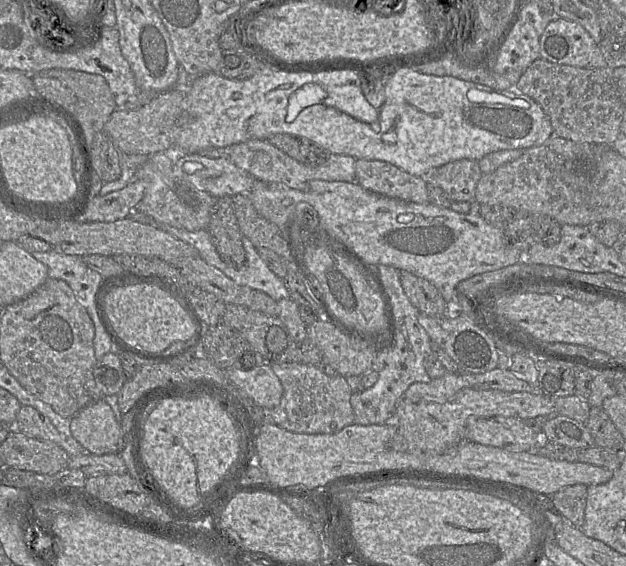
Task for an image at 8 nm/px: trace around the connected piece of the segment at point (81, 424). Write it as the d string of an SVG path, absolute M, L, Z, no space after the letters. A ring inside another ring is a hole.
M104 400L93 402L71 418L72 436L89 453L113 454L124 446L124 433L114 412Z

